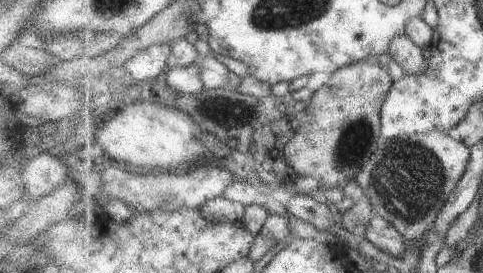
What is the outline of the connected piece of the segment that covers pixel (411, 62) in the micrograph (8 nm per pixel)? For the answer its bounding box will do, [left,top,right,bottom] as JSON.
[388,34,427,74]

